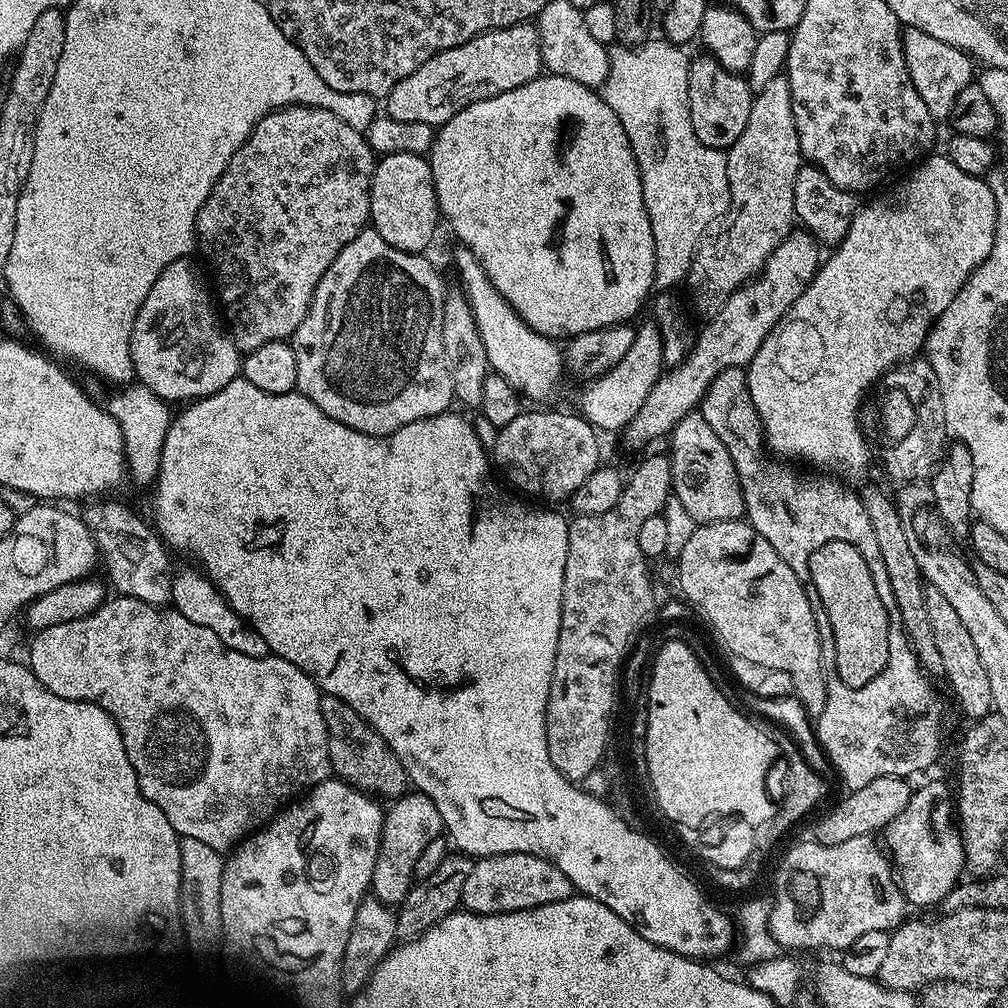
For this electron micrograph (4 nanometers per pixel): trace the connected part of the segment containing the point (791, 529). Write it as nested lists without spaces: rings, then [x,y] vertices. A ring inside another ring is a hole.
[[[731,368],[730,370],[722,370],[722,374],[718,374],[714,378],[714,382],[710,382],[710,386],[706,390],[706,394],[700,399],[699,412],[706,418],[707,424],[710,426],[710,430],[714,430],[714,434],[718,434],[718,438],[722,438],[722,446],[726,446],[726,450],[730,450],[730,458],[734,462],[736,467],[736,473],[740,479],[740,489],[744,492],[744,516],[746,517],[749,524],[752,525],[754,530],[758,530],[758,534],[762,534],[762,538],[766,538],[766,542],[770,542],[770,546],[774,546],[774,550],[778,550],[778,558],[782,558],[782,562],[786,562],[786,566],[790,566],[790,570],[794,570],[794,574],[798,574],[798,578],[805,586],[811,585],[811,574],[810,566],[810,556],[813,554],[814,550],[818,547],[823,546],[826,542],[848,542],[851,546],[857,548],[859,554],[862,554],[866,560],[866,565],[870,568],[870,575],[874,578],[874,582],[877,584],[878,594],[881,595],[883,609],[886,612],[892,612],[892,618],[887,618],[887,636],[892,636],[892,642],[894,642],[894,666],[898,668],[898,660],[900,656],[904,656],[904,674],[902,676],[892,676],[890,680],[890,696],[888,698],[874,698],[870,700],[868,704],[864,706],[854,706],[854,708],[848,708],[848,704],[832,704],[832,698],[830,702],[826,702],[826,710],[822,710],[822,714],[815,717],[814,727],[816,731],[817,742],[824,748],[824,752],[829,758],[829,762],[832,763],[835,768],[835,775],[840,776],[840,780],[845,784],[845,789],[851,790],[853,788],[861,788],[862,786],[867,786],[868,783],[874,782],[874,778],[886,778],[887,776],[902,776],[905,778],[912,778],[915,772],[924,772],[936,759],[940,756],[940,723],[944,720],[944,708],[940,705],[940,696],[936,693],[936,688],[933,681],[930,679],[927,672],[920,667],[918,658],[911,645],[908,644],[908,635],[904,633],[904,627],[900,621],[900,611],[898,606],[894,602],[894,593],[890,590],[890,578],[886,578],[886,566],[882,566],[882,554],[878,554],[878,538],[874,538],[874,526],[870,526],[870,518],[866,518],[866,510],[862,506],[859,495],[855,491],[850,492],[843,483],[832,482],[836,484],[811,484],[804,476],[795,476],[788,468],[779,468],[776,464],[771,464],[770,461],[764,460],[764,452],[766,453],[766,441],[764,438],[764,429],[760,426],[760,419],[758,414],[754,410],[754,402],[750,398],[750,390],[748,389],[748,373],[744,368]]]

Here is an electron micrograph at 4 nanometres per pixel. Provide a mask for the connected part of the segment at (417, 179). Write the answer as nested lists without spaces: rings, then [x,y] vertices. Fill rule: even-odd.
[[[418,154],[380,156],[370,186],[371,227],[375,228],[378,234],[382,234],[382,238],[386,238],[386,242],[390,242],[390,246],[403,252],[424,254],[429,251],[428,243],[436,236],[436,220],[438,221],[438,205],[431,163]]]

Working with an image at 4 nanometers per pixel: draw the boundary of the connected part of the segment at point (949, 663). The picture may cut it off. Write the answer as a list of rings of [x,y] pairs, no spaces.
[[[931,586],[925,587],[924,593],[926,594],[926,611],[930,618],[930,627],[932,627],[934,633],[934,642],[938,645],[942,666],[944,667],[943,679],[945,681],[948,680],[953,694],[956,695],[957,704],[968,715],[967,719],[969,721],[981,720],[982,717],[987,716],[989,712],[993,711],[993,706],[990,682],[986,678],[986,669],[982,666],[978,649],[974,647],[974,641],[970,638],[970,633],[966,631],[966,626],[958,619],[958,613],[950,607],[950,601],[937,588]]]

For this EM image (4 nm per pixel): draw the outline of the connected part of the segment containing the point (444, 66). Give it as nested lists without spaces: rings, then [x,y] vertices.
[[[531,23],[491,28],[489,32],[478,34],[450,50],[442,50],[434,54],[430,62],[422,62],[422,66],[418,66],[414,74],[402,78],[402,82],[398,82],[394,90],[390,90],[390,94],[386,97],[386,104],[388,104],[386,114],[398,122],[426,122],[439,126],[445,124],[450,118],[454,118],[454,114],[458,114],[474,102],[494,98],[506,90],[514,90],[526,82],[535,80],[541,75],[543,68],[540,39]]]

